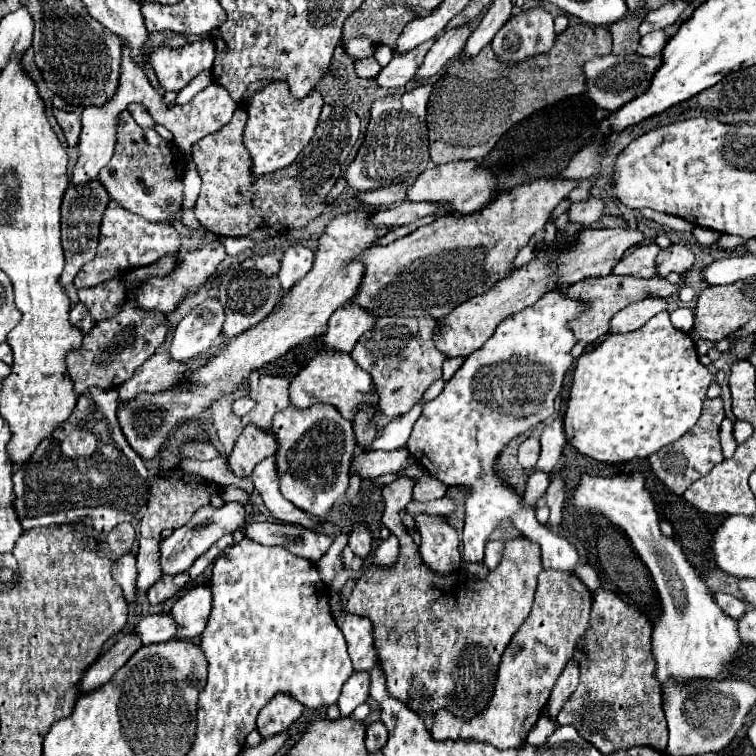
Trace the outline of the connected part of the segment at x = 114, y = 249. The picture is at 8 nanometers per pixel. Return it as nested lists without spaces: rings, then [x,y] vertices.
[[[109,203],[105,215],[103,215],[103,227],[99,237],[99,251],[95,259],[81,267],[77,273],[73,285],[77,289],[83,287],[95,287],[109,279],[123,277],[127,271],[135,267],[149,267],[157,263],[167,253],[179,251],[179,233],[169,223],[147,223],[145,219],[139,219],[137,215],[131,215],[125,207],[119,203]]]

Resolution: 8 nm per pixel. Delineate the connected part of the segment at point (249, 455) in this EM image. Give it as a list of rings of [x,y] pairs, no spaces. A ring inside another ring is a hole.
[[[249,423],[243,433],[239,435],[231,457],[229,457],[229,465],[233,469],[235,475],[239,477],[247,477],[251,475],[253,467],[263,461],[265,457],[273,455],[277,451],[277,439],[271,431],[267,429],[259,429],[257,425]]]

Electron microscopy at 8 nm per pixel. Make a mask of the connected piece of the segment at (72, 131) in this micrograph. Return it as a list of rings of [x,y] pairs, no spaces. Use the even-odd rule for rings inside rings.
[[[55,109],[53,113],[67,137],[67,143],[71,147],[75,147],[79,143],[79,135],[81,135],[81,115],[77,111],[59,111],[59,109]]]

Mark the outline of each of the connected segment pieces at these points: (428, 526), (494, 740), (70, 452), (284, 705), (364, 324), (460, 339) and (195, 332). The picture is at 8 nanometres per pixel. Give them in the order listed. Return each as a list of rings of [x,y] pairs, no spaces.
[[[415,515],[415,525],[421,533],[421,555],[439,573],[453,571],[461,565],[459,535],[445,515]]]
[[[551,569],[541,571],[533,609],[503,653],[491,705],[487,707],[487,711],[483,711],[483,715],[479,715],[479,719],[471,721],[455,719],[453,715],[447,715],[447,711],[439,711],[431,729],[433,739],[443,741],[469,737],[485,739],[497,749],[519,749],[525,743],[527,733],[537,723],[543,707],[547,705],[559,673],[573,657],[577,641],[587,635],[589,611],[591,591],[573,573]]]
[[[89,387],[79,395],[67,423],[61,423],[21,467],[13,469],[13,509],[23,531],[77,519],[99,531],[111,531],[123,521],[133,523],[143,517],[149,473],[143,459],[123,439],[117,423],[117,399],[115,389]]]
[[[277,693],[261,711],[257,717],[257,731],[263,737],[277,735],[285,729],[289,729],[303,713],[303,705],[291,697],[289,693]]]
[[[347,303],[345,307],[339,307],[329,319],[325,347],[351,353],[359,337],[369,331],[375,321],[377,317],[371,315],[367,309],[359,307],[357,303]]]
[[[583,229],[577,237],[577,243],[567,251],[555,255],[539,253],[523,267],[511,269],[507,277],[499,279],[499,283],[495,283],[495,287],[491,287],[483,295],[467,299],[465,303],[455,307],[443,321],[439,319],[435,327],[435,347],[439,347],[439,351],[443,351],[447,357],[471,355],[473,351],[485,345],[485,341],[493,335],[493,331],[503,319],[535,303],[547,289],[559,285],[573,285],[579,279],[607,277],[623,257],[623,253],[643,241],[645,235],[639,229]]]
[[[207,297],[199,303],[175,329],[169,355],[177,361],[187,361],[207,351],[219,337],[225,323],[225,311],[217,297]]]

